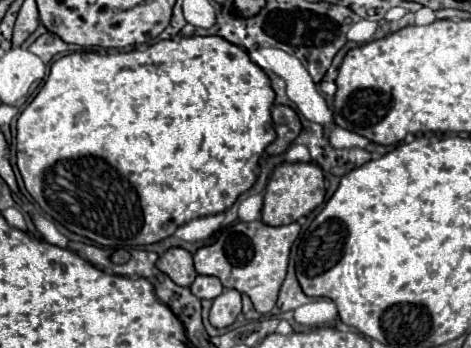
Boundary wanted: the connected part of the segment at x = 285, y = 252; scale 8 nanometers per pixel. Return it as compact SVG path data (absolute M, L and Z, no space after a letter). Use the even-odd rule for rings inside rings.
M260 220L236 222L224 228L214 244L204 246L194 254L196 272L202 276L216 276L224 288L246 294L260 314L268 314L276 306L280 286L286 278L290 248L298 238L298 232L300 224L296 222L276 228L266 226Z

